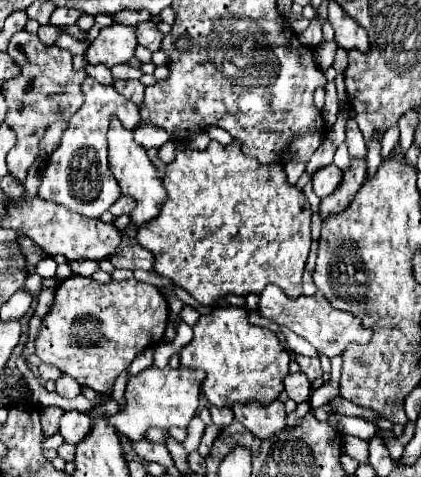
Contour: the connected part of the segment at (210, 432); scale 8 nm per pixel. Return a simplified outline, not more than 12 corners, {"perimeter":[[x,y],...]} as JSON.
{"perimeter":[[215,424],[206,427],[198,447],[205,458],[221,430]]}

